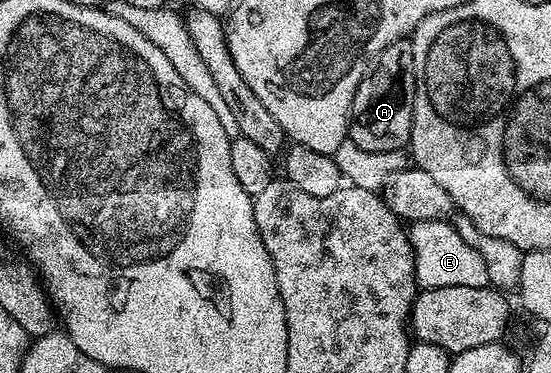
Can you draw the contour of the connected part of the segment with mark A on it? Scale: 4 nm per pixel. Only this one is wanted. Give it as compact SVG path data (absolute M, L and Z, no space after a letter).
M406 38L391 42L377 55L368 72L359 82L353 99L353 111L349 113L349 135L355 146L369 152L395 151L404 149L409 142L411 126L413 125L413 91L415 78L413 77L413 41Z

